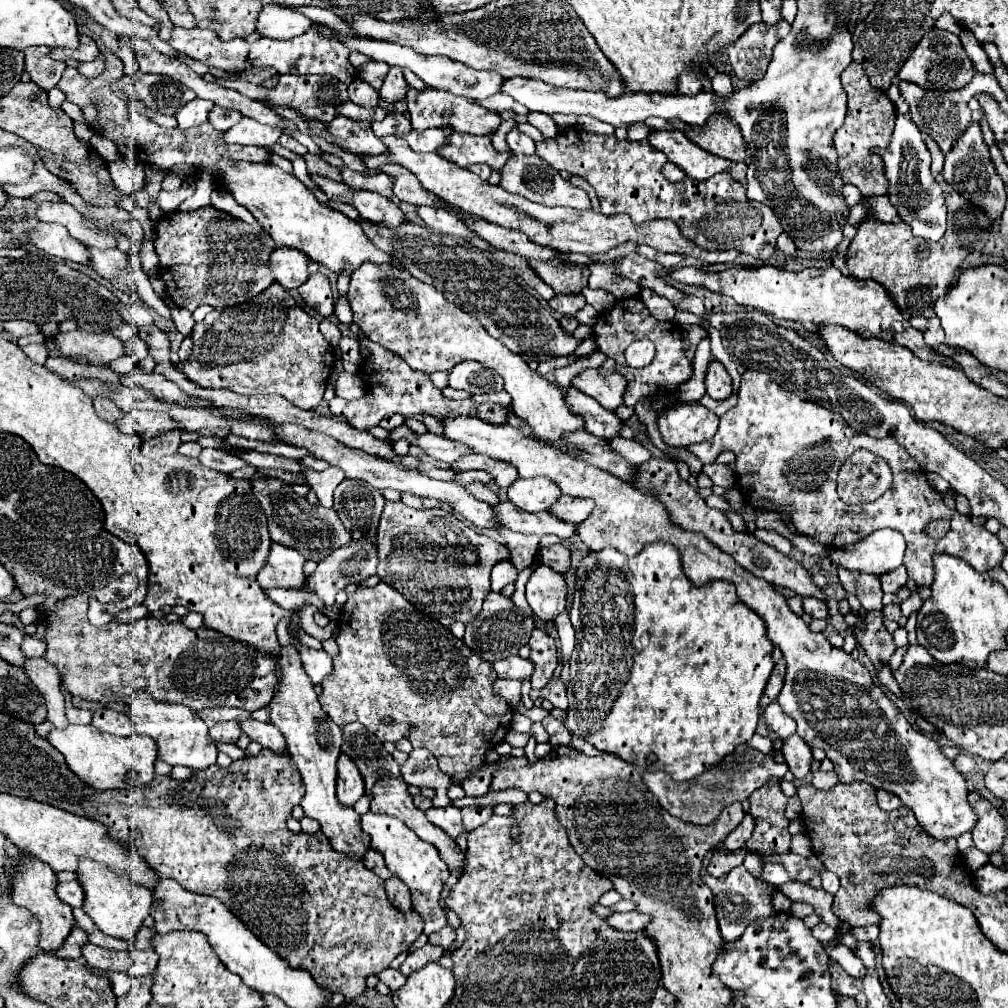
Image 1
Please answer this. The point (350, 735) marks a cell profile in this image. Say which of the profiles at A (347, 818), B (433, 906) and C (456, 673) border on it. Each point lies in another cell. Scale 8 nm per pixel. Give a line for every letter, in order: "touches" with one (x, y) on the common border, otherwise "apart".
A: touches (342, 740)
B: touches (415, 834)
C: touches (365, 728)

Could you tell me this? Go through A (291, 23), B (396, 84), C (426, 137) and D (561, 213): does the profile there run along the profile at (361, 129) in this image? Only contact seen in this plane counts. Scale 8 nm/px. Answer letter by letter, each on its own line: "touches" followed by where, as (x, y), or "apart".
A: apart
B: apart
C: apart
D: touches (378, 154)

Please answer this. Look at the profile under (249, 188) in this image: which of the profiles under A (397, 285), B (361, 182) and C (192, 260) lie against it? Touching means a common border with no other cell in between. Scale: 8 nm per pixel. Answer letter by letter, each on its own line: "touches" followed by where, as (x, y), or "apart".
A: touches (377, 264)
B: apart
C: touches (270, 236)

